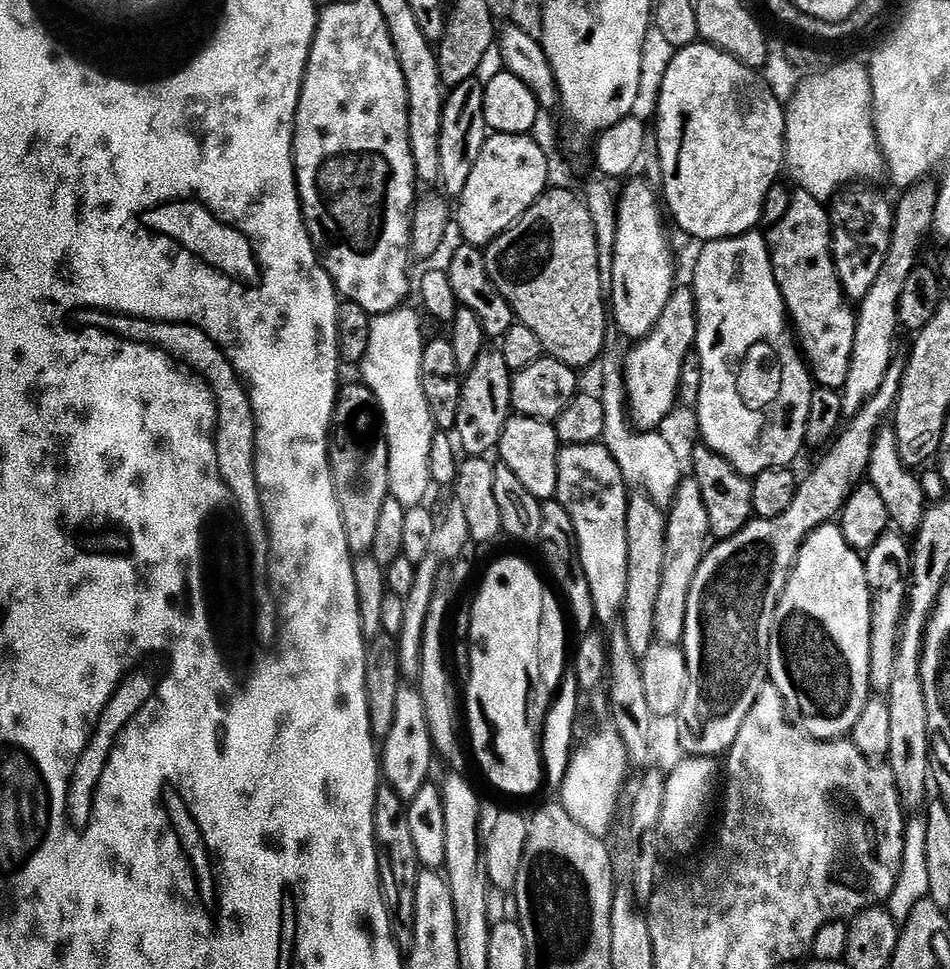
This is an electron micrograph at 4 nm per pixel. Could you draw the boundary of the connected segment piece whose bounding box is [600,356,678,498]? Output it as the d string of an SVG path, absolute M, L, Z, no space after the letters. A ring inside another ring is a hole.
M610 356L603 359L604 386L600 391L600 399L604 410L604 426L601 441L611 456L618 462L622 470L624 483L629 486L643 488L651 497L657 497L664 490L664 470L677 467L678 461L674 456L672 447L666 442L663 435L656 430L637 430L629 420L626 409L627 385L623 369L618 362ZM640 431L640 432L635 432Z

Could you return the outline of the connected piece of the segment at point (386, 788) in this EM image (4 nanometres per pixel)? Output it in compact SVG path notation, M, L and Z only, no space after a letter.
M387 782L381 783L376 792L374 806L376 819L376 853L380 867L380 887L384 889L384 904L389 916L399 917L400 908L408 910L416 907L416 879L422 870L418 850L414 850L414 838L410 834L410 822L406 811L406 802Z

